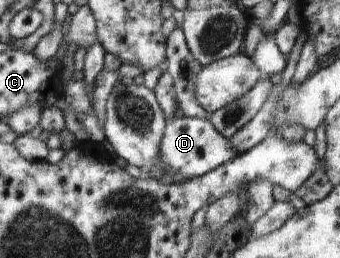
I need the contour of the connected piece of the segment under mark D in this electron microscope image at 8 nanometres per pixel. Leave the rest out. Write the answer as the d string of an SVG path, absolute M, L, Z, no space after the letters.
M183 114L174 115L165 119L166 128L160 143L160 173L182 175L185 180L204 176L216 167L232 161L236 157L230 141L224 138L207 118L185 117Z

